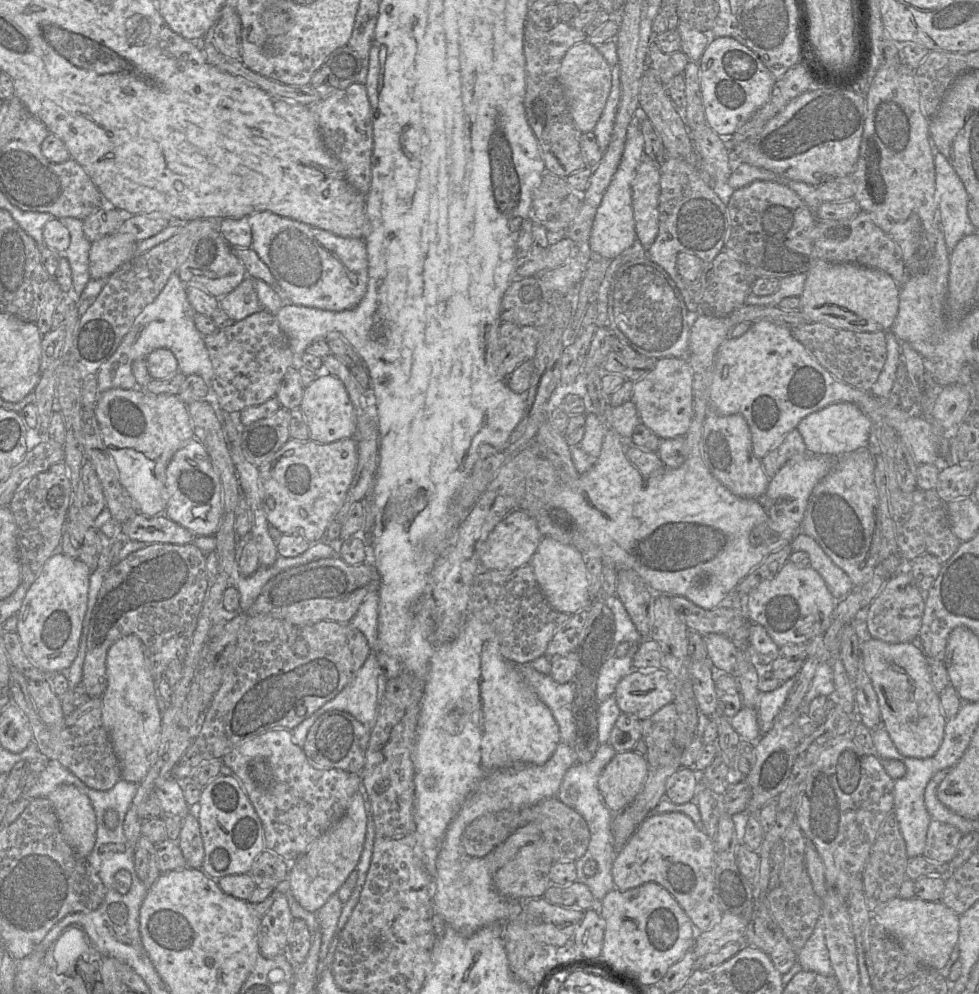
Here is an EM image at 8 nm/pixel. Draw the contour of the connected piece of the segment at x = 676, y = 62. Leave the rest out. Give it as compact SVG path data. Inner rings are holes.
M654 41L649 42L646 67L651 67L656 71L657 77L664 85L668 84L674 76L683 74L688 62L683 52L664 53Z

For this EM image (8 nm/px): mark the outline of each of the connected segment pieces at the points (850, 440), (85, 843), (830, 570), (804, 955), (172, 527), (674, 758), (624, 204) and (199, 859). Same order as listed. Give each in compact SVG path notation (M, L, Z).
M833 403L802 418L796 429L810 455L838 457L866 448L872 421L854 404Z
M61 784L48 796L65 841L84 857L96 841L96 817L90 799L75 786Z
M798 531L790 542L793 551L804 551L809 556L809 566L823 578L835 600L844 599L854 585L848 575L839 568L810 536Z
M820 916L812 934L797 952L797 962L802 970L813 971L824 976L833 976L829 953L825 944L823 920Z
M137 514L120 525L121 533L131 541L148 544L176 544L192 543L195 536L171 521L165 514L155 517Z
M671 702L649 718L642 721L642 737L647 752L645 758L649 767L673 766L693 768L704 746L702 738L696 733L685 750L674 744L677 712Z
M638 108L637 114L634 115L627 129L625 147L619 166L597 209L589 237L589 245L593 256L601 256L613 260L632 247L636 241L634 212L632 208L632 182L637 168L644 157L644 146L641 146L642 137L638 136L640 134L639 128L642 117Z
M199 802L190 806L190 812L182 821L178 845L187 867L201 868L204 860L204 846L198 822Z

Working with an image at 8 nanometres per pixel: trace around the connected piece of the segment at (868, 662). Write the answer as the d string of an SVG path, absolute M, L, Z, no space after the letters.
M868 638L860 642L865 671L875 691L882 727L897 751L907 758L932 757L943 740L946 718L929 673L929 659L917 641L898 644Z

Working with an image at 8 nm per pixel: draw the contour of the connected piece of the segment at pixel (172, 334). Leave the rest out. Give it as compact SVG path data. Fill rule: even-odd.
M174 272L156 299L136 317L117 350L100 366L96 373L99 394L113 388L138 388L132 373L133 361L146 359L148 354L155 349L166 348L175 355L178 361L178 369L182 374L185 376L195 374L202 377L209 387L204 400L209 402L213 409L219 410L217 395L212 388L212 362L204 342L204 336L195 327L194 316L196 312L188 302L186 286L187 284L181 280L178 273Z

